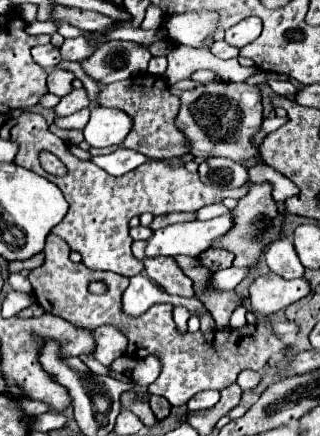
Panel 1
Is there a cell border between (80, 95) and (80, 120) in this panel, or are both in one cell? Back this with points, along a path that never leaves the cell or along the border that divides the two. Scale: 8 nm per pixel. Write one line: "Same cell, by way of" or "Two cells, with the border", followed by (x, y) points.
Two cells, with the border (55, 117), (65, 118), (70, 114), (75, 114), (76, 112), (83, 110), (84, 108), (90, 107)

